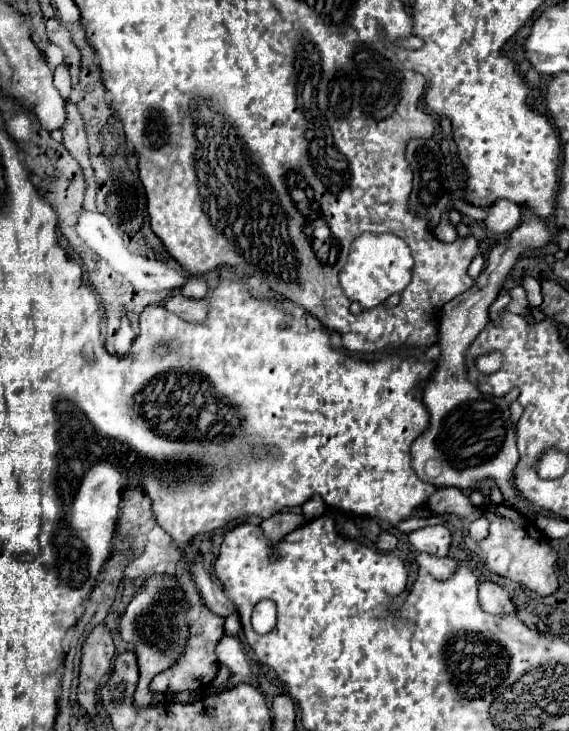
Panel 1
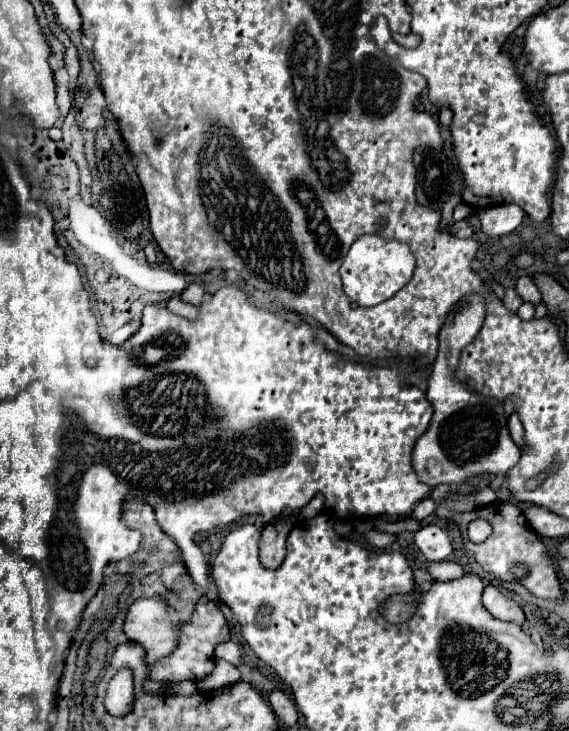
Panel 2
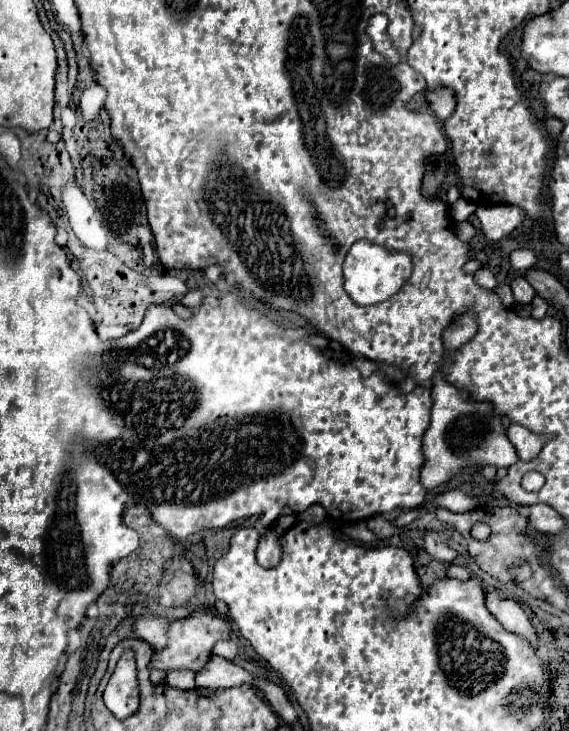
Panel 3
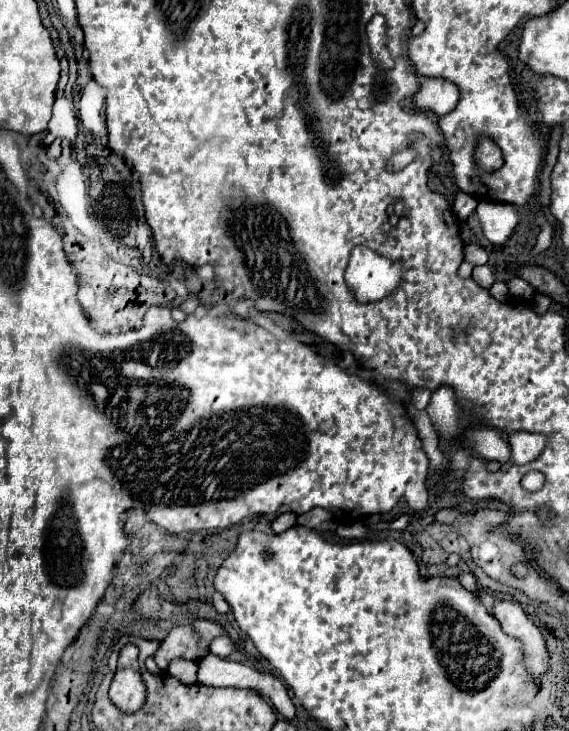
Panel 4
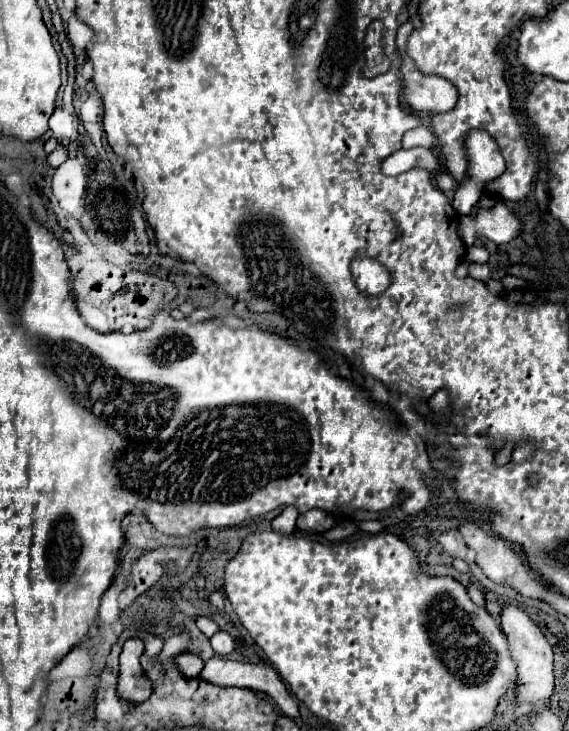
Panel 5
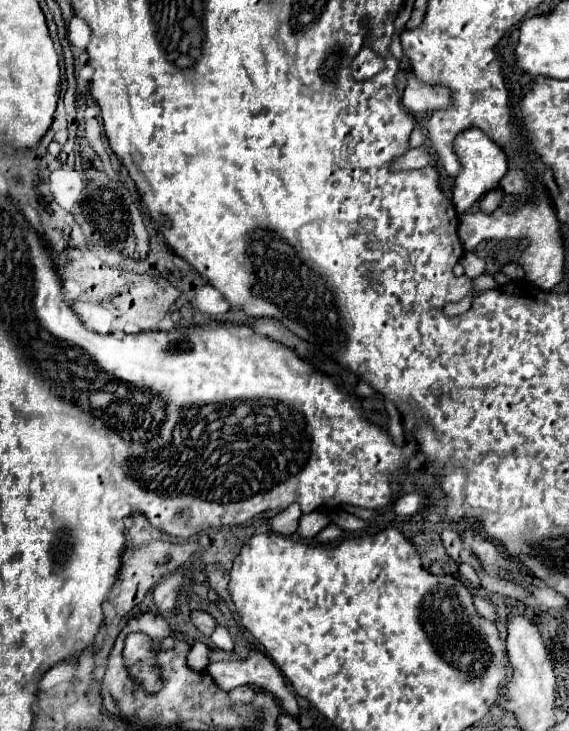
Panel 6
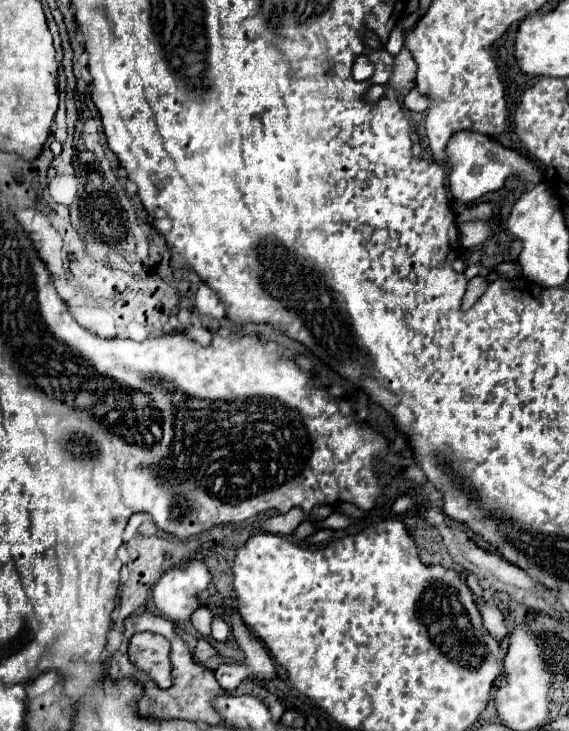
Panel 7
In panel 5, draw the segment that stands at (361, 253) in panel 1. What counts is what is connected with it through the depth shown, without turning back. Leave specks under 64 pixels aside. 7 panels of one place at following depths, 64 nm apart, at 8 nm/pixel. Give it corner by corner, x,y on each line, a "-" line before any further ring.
358,258
358,260
354,260
352,274
354,274
356,286
362,292
366,292
366,294
380,294
390,284
388,270
380,262
376,262
372,258

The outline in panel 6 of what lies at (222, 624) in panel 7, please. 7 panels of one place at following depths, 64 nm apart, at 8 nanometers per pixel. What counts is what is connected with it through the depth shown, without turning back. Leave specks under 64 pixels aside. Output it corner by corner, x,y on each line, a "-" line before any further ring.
216,626
216,630
214,630
214,634
210,636
212,638
212,642
220,648
220,650
226,650
226,652
232,652
232,648
234,648
234,644
232,644
232,638
230,638
230,632
226,630
226,626

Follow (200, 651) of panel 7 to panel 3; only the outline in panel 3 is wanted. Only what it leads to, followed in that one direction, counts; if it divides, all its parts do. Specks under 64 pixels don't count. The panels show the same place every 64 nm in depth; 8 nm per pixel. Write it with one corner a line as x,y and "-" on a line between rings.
172,670
166,674
166,682
182,690
192,690
196,686
192,670

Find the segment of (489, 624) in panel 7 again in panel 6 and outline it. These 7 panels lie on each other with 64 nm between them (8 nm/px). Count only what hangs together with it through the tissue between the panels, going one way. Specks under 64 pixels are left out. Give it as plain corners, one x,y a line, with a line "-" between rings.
474,596
474,606
478,610
478,614
490,622
496,622
496,608
484,598
484,596

